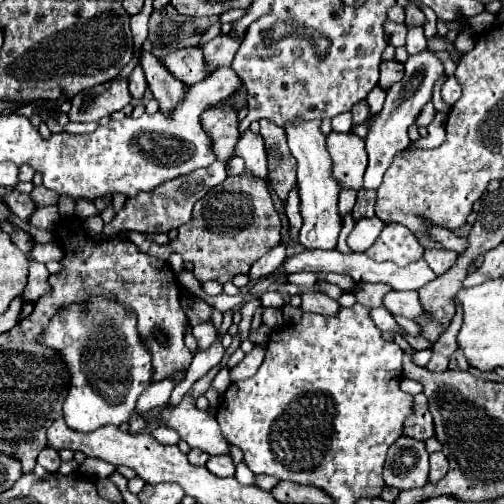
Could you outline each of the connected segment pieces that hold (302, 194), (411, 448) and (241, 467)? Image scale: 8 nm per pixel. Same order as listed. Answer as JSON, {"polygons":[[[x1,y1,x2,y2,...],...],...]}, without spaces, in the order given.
{"polygons":[[[295,120,285,124,287,144,297,160,297,184,299,184,299,210,303,216,303,226,299,232,299,242,307,250,335,250,337,238,343,226,337,198,339,184,331,176,331,156,325,146,325,134,321,132,321,120]],[[401,436,387,452,385,470,383,470,385,484,399,490,421,488,427,484,427,474,429,474,429,454,425,452,425,444,419,440,407,440,407,436]],[[244,461,236,466,235,478,243,485,255,485,254,473,250,471]]]}

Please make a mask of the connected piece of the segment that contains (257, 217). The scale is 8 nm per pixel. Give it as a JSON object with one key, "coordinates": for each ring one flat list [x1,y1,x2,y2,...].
{"coordinates":[[245,172,241,176,227,176,223,184,211,188,205,198,195,204,191,222,179,228,179,236,171,244,159,246,137,232,129,232,129,240,137,244,141,252,161,260,167,260,173,252,181,254,185,262,193,262,195,276,201,284,207,280,225,284,237,274,247,274,255,260,281,242,281,222,265,180]]}

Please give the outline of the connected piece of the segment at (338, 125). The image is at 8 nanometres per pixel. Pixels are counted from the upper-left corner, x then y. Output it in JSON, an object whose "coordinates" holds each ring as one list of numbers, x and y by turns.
{"coordinates":[[345,112,337,118,333,118,333,130,335,132,349,132,351,130,351,124,353,124,353,116,351,112]]}

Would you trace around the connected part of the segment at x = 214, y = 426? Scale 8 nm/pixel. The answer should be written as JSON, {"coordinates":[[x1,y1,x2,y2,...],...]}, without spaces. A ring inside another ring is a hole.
{"coordinates":[[189,394,175,408,163,410,163,424,177,430,181,440,185,440,191,448,199,448,209,456,229,454,229,440,223,436,213,414,203,412,195,406]]}

